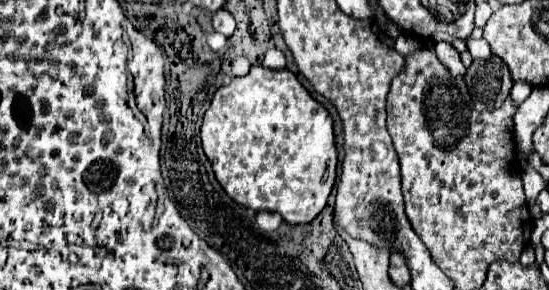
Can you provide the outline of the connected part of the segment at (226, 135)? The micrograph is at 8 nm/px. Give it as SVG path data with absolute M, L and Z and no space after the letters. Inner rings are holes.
M253 66L249 74L233 78L227 86L221 86L203 116L199 134L203 152L213 166L217 182L237 204L255 212L279 212L289 224L307 224L325 208L337 178L337 140L333 118L327 108L301 86L291 70Z

